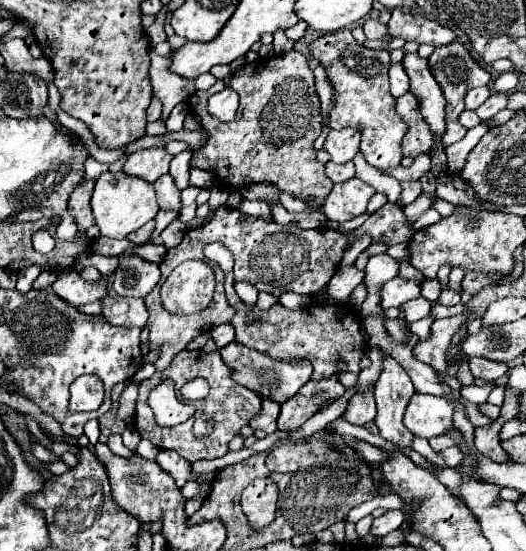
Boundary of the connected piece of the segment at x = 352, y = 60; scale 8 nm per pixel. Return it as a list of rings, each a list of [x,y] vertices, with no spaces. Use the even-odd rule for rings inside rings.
[[[343,28],[331,34],[325,34],[309,44],[313,58],[323,64],[331,84],[335,86],[335,108],[329,116],[329,126],[339,128],[359,128],[361,130],[361,152],[367,164],[375,168],[399,166],[401,140],[407,134],[407,124],[395,112],[395,98],[389,92],[387,70],[389,70],[389,52],[387,50],[369,50],[363,44],[357,44],[351,36],[351,30]]]

